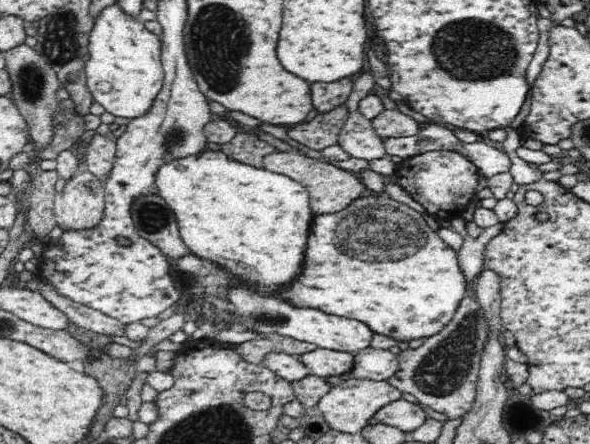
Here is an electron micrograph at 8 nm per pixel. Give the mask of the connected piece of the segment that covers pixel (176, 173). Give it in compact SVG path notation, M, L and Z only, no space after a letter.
M211 149L203 151L200 155L180 158L171 161L170 163L161 165L161 168L157 171L155 177L155 184L158 195L165 199L166 204L173 210L178 222L183 243L185 243L185 246L187 246L190 252L201 259L207 258L207 260L215 263L217 267L221 267L221 269L229 271L229 275L239 276L239 278L243 280L243 284L239 282L237 286L232 286L232 284L227 286L225 300L227 300L228 303L228 317L225 318L224 321L220 319L217 320L217 318L213 319L211 324L218 322L218 326L221 326L220 328L227 329L233 328L235 323L240 323L244 326L244 330L256 332L258 337L291 337L295 340L303 341L305 343L313 344L316 347L332 351L350 352L355 354L361 349L369 347L373 331L369 330L369 326L361 324L359 320L349 320L349 318L341 318L341 316L325 314L325 312L315 310L315 308L297 308L297 306L293 306L293 304L287 304L287 300L285 300L285 298L281 298L281 294L279 294L281 286L291 284L291 282L293 282L293 280L301 274L301 270L303 270L303 258L305 258L303 254L305 254L305 246L307 246L307 238L309 238L309 230L311 230L311 222L313 222L315 218L315 214L313 214L312 209L310 208L310 194L302 184L299 184L299 182L289 178L288 176L282 175L281 173L271 172L265 170L264 168L258 169L249 166L248 164L243 164L241 161L229 158L223 152L217 152Z

